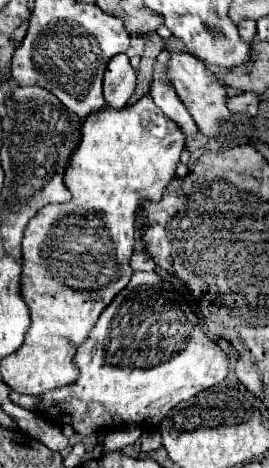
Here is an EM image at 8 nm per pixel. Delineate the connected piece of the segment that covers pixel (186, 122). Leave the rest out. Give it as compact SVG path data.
M161 51L159 57L155 59L155 67L153 67L153 79L151 79L151 87L149 87L149 95L153 99L153 103L171 119L179 125L179 129L183 131L183 135L187 139L197 137L199 129L193 121L193 117L189 115L187 107L183 105L183 101L177 97L177 91L173 89L173 83L169 79L169 71L167 71L167 63L169 63L171 51Z

